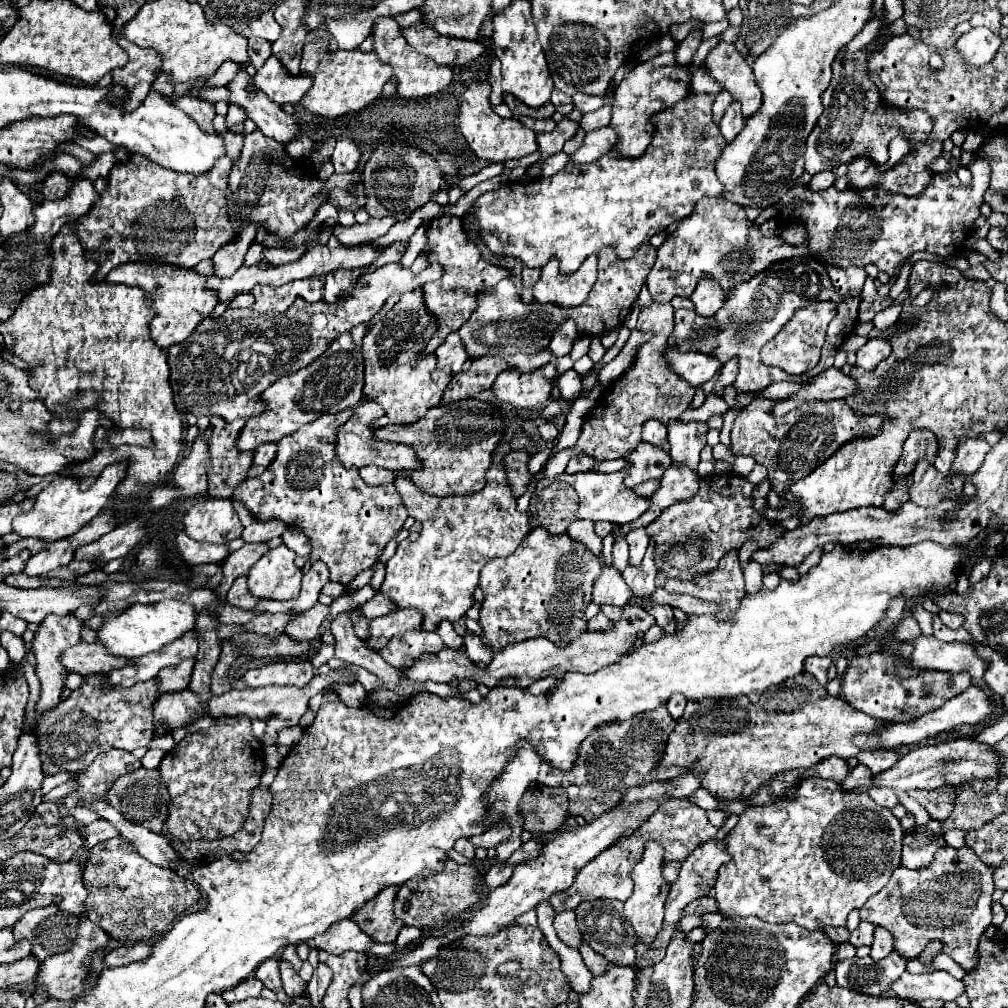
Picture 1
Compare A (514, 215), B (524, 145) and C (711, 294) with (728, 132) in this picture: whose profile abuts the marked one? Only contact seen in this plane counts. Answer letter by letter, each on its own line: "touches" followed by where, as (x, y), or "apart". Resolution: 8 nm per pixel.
A: touches (722, 135)
B: apart
C: apart

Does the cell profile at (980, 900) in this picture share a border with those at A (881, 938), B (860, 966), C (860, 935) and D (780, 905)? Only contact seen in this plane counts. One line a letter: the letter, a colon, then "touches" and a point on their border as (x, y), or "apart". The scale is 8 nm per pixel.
A: touches (890, 933)
B: touches (900, 955)
C: touches (869, 922)
D: touches (881, 889)

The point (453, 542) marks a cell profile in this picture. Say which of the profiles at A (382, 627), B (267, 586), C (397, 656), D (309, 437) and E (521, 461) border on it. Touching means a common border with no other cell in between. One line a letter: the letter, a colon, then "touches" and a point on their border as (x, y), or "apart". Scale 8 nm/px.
A: touches (416, 609)
B: apart
C: touches (428, 630)
D: touches (400, 498)
E: touches (508, 481)

